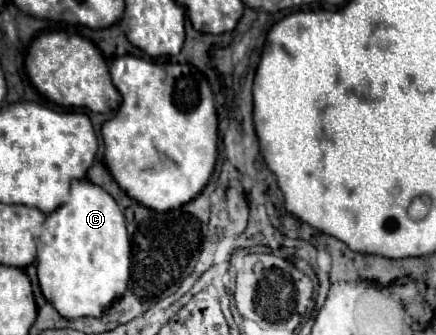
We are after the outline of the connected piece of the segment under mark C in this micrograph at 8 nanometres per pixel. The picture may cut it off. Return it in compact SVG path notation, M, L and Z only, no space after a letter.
M74 180L66 204L46 216L44 232L38 244L38 256L33 263L37 266L37 277L44 298L50 300L62 316L100 316L112 302L122 296L130 278L130 237L124 214L114 198L90 180Z

